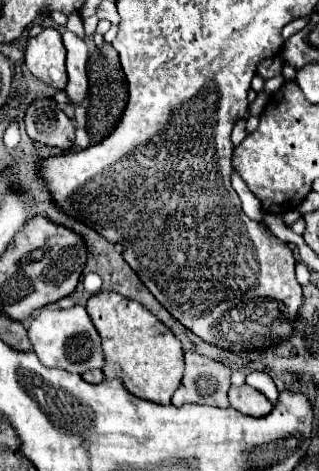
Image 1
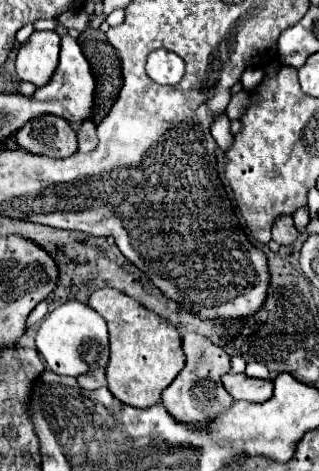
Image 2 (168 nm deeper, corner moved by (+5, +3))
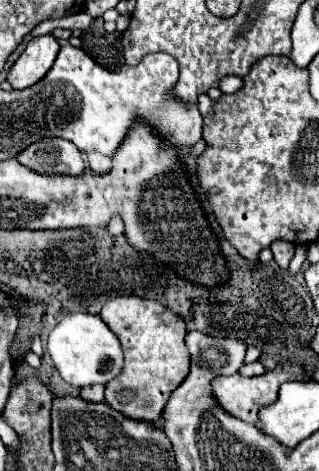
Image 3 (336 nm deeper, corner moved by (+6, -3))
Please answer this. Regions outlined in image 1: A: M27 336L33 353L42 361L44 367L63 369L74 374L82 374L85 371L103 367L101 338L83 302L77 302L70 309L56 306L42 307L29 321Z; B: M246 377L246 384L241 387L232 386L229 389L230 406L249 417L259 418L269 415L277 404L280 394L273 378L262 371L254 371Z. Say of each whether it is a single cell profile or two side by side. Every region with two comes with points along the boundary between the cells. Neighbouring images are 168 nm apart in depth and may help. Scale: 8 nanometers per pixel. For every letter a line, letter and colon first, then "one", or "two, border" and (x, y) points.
A: one
B: two, border (245, 384), (258, 390), (273, 406)

